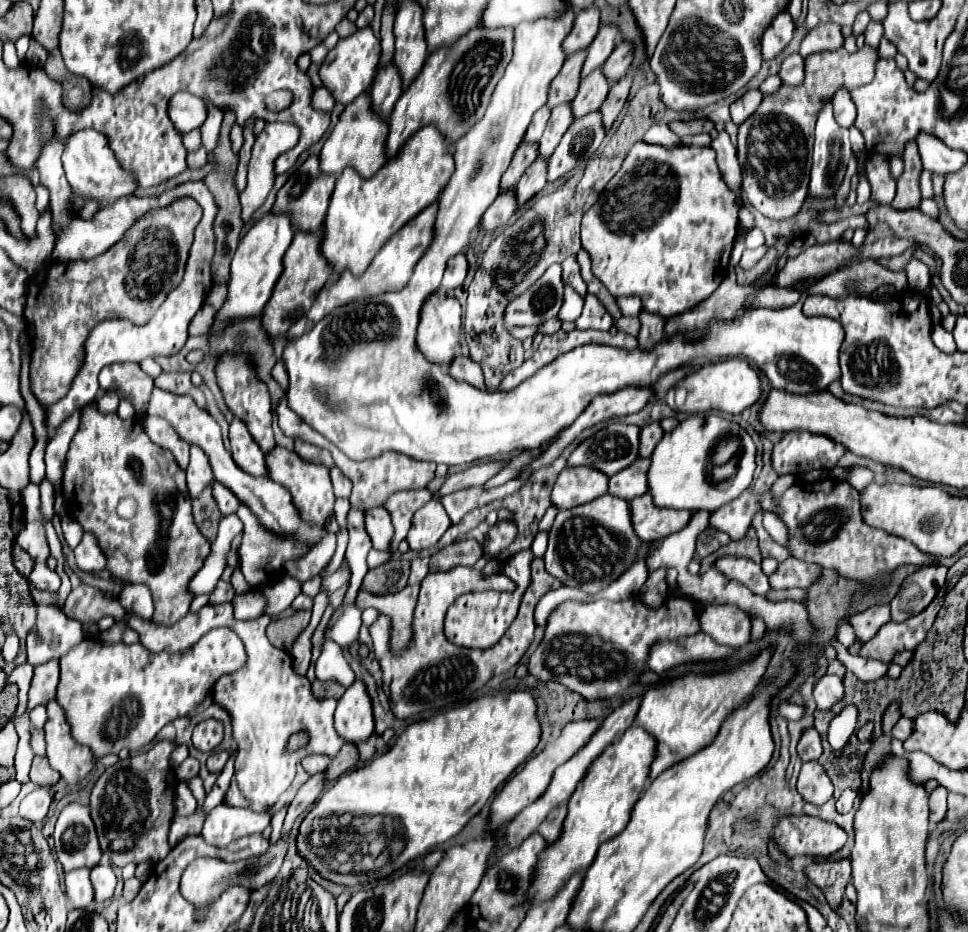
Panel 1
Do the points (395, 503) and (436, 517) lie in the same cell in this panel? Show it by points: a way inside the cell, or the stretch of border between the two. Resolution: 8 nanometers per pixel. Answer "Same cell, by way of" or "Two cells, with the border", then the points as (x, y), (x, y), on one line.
Two cells, with the border (406, 539), (409, 529), (411, 528), (412, 520), (415, 516), (415, 513), (419, 509), (421, 509), (421, 507), (424, 507), (430, 500), (432, 500)

